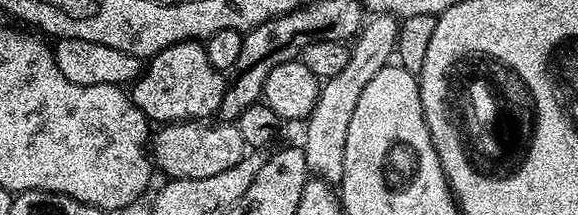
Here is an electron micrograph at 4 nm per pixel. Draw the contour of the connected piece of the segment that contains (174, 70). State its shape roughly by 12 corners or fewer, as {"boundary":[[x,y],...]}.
{"boundary":[[203,42],[154,54],[129,93],[152,123],[218,115]]}

